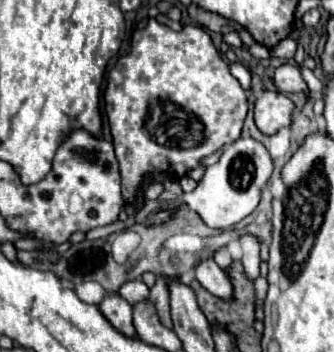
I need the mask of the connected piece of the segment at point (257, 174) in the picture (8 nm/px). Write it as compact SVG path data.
M240 136L236 142L224 146L224 152L220 160L212 166L206 168L204 178L198 182L194 192L183 192L178 182L166 178L163 182L164 190L155 200L147 200L138 208L135 214L136 223L142 223L144 218L154 211L163 202L184 202L188 204L194 212L200 214L200 218L210 226L210 228L232 228L240 220L244 220L248 214L252 214L260 202L260 190L268 182L272 174L272 158L268 150L264 148L262 142L250 138L250 136Z

